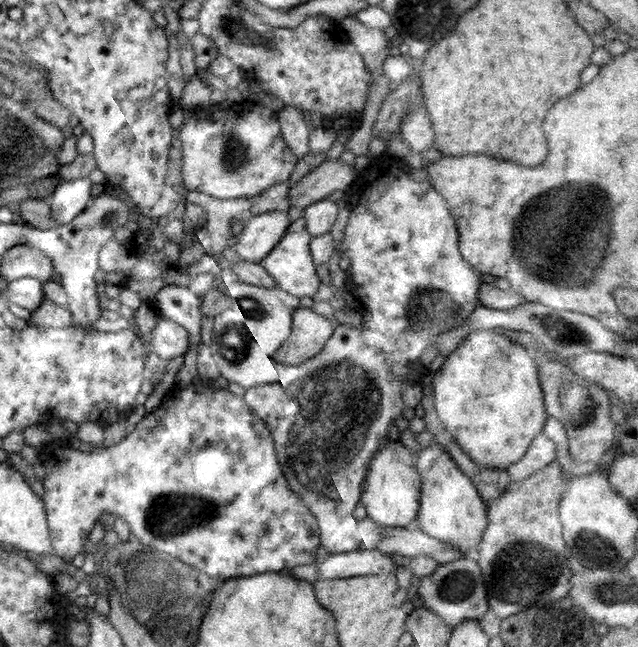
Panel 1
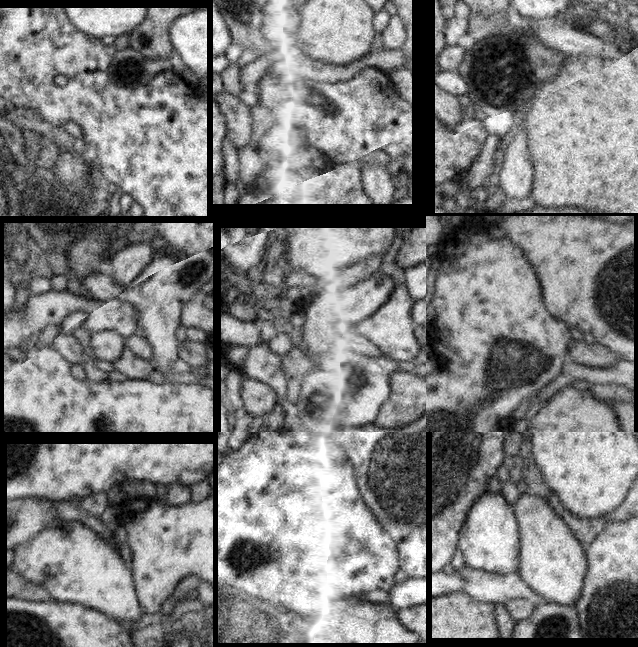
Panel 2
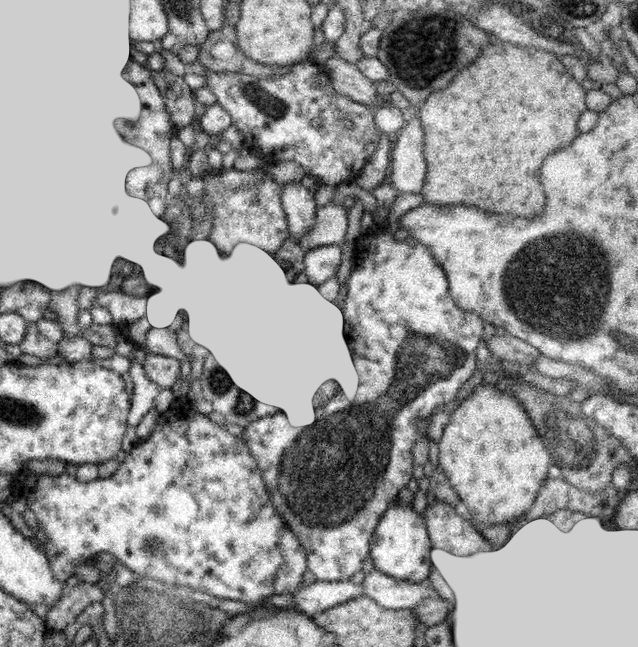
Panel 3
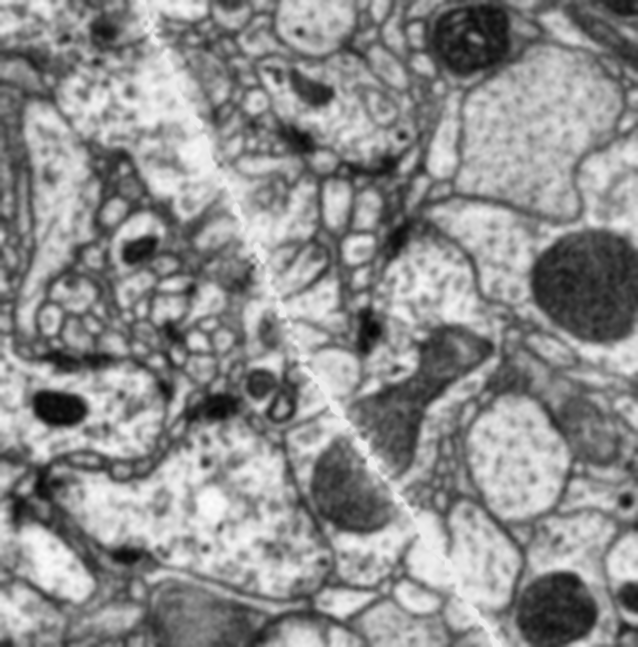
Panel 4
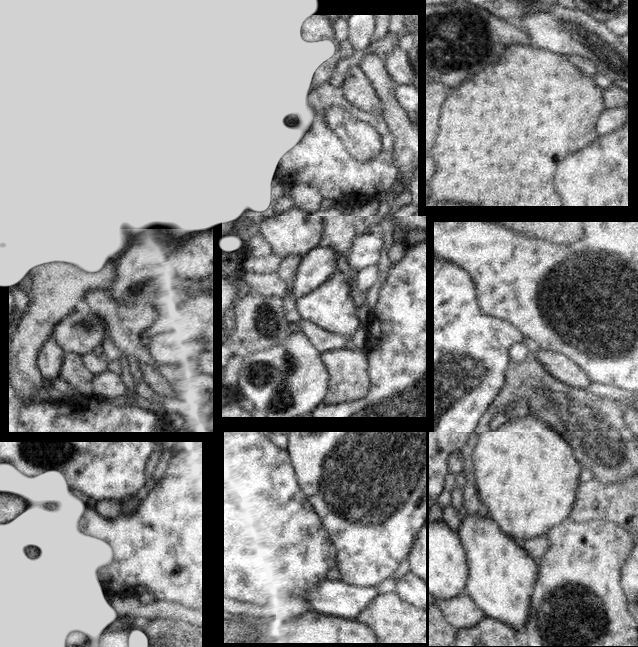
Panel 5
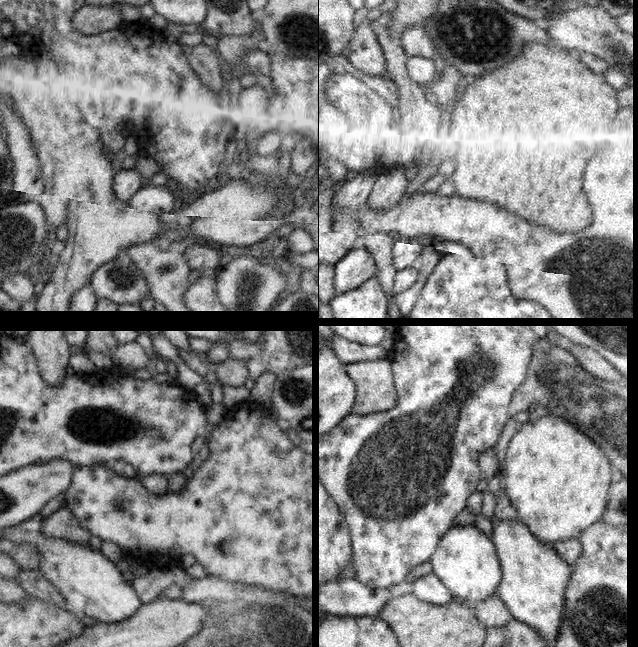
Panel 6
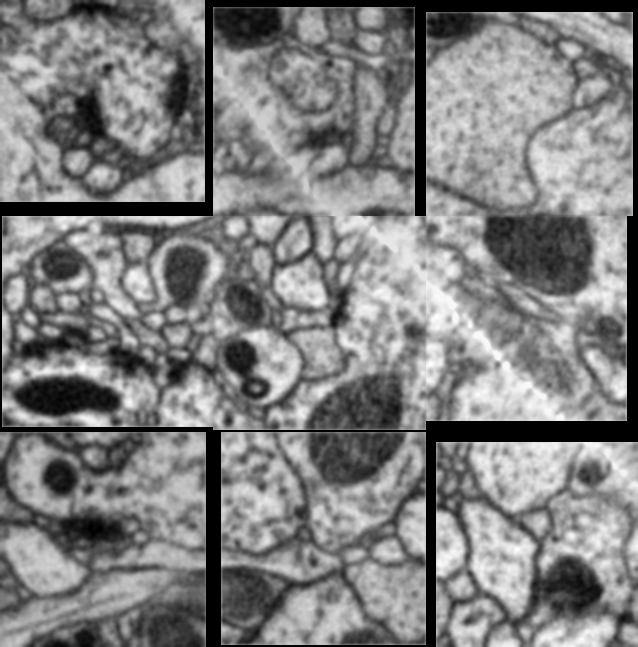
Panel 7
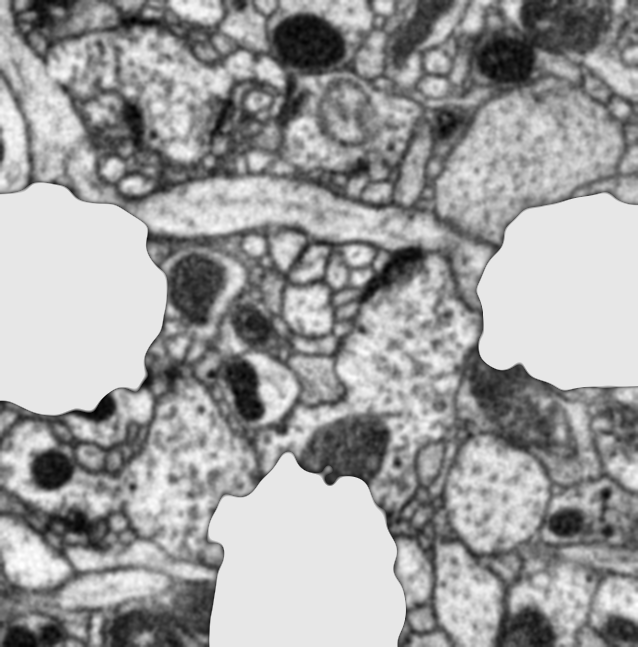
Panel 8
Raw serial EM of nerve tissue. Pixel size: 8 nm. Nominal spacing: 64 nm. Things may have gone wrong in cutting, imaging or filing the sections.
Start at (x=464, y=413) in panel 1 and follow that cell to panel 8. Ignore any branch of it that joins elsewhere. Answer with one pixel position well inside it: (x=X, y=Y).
(x=496, y=497)

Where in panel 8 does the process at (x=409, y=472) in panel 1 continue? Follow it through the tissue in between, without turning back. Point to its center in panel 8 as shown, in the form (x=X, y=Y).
(x=402, y=574)

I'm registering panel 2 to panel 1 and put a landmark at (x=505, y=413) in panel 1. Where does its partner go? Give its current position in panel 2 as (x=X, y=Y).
(x=602, y=458)

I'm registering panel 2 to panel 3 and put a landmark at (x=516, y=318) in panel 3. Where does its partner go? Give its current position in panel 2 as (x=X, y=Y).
(x=604, y=326)

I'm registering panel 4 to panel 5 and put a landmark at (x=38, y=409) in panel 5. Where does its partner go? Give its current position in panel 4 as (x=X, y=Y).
(x=36, y=367)

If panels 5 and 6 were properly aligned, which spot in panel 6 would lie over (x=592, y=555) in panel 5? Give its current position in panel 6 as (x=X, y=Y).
(x=622, y=556)

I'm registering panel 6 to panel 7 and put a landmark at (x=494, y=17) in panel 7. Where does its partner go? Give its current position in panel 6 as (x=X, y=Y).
(x=540, y=45)

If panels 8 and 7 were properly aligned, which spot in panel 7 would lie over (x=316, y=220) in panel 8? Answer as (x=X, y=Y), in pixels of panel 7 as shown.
(x=287, y=202)

